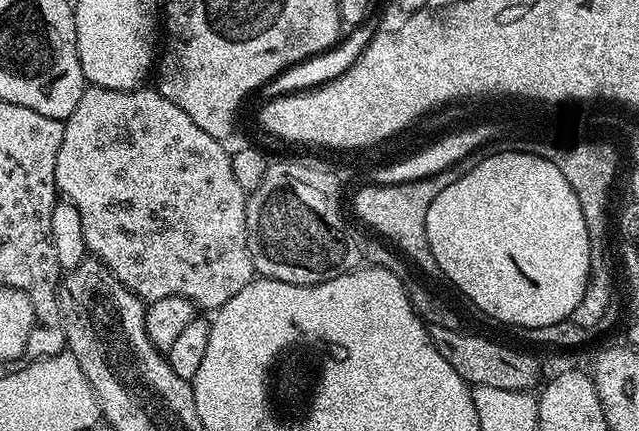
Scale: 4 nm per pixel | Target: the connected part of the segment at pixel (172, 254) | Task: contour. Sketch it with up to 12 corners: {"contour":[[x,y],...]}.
{"contour":[[89,85],[57,191],[148,303],[255,279],[231,153],[156,88]]}

